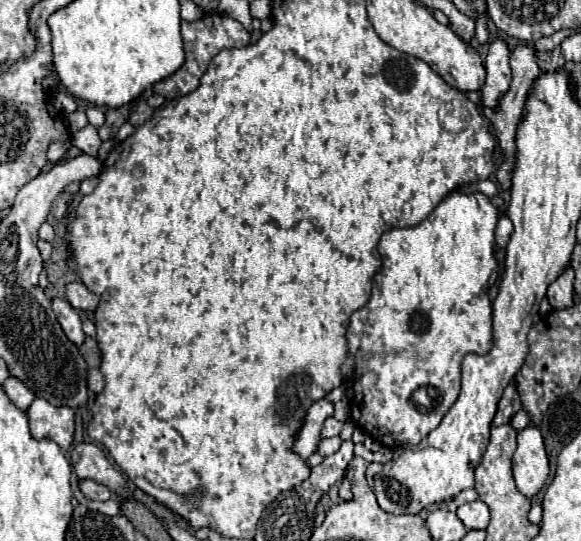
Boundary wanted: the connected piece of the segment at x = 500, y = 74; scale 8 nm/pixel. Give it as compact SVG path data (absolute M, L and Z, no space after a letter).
M497 39L489 45L487 61L485 61L487 79L481 89L481 101L485 107L493 109L501 103L503 95L511 85L511 69L509 69L509 49L503 39Z

